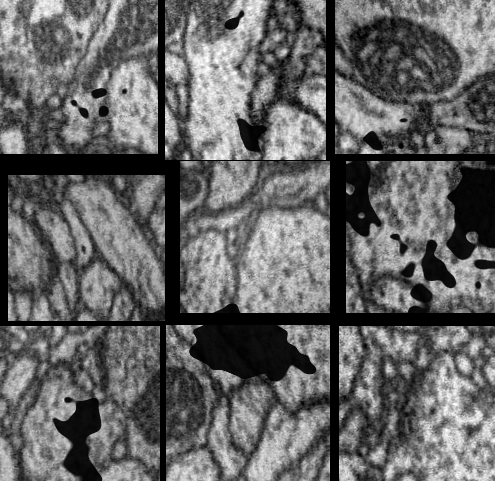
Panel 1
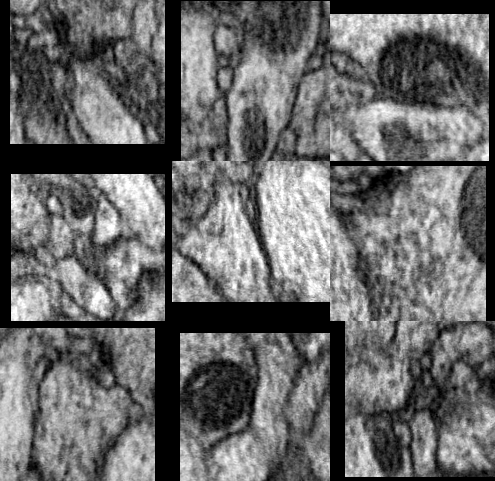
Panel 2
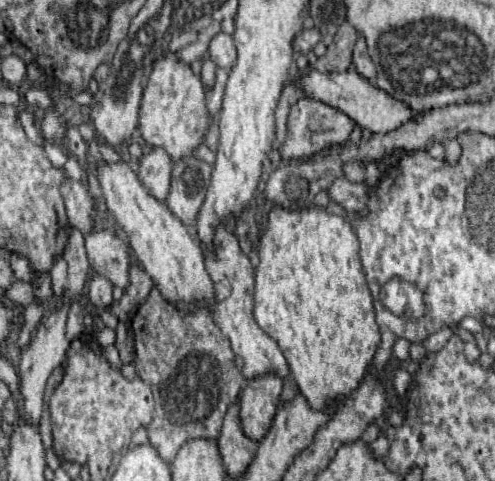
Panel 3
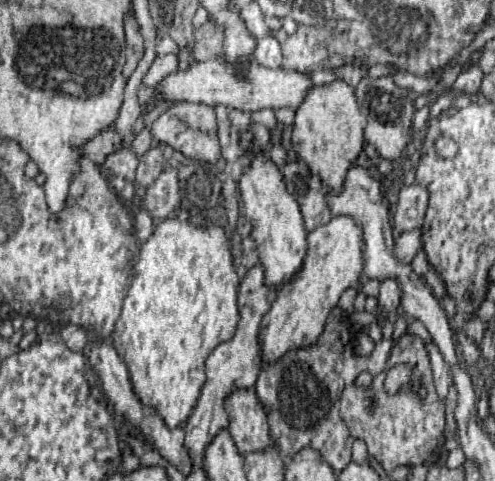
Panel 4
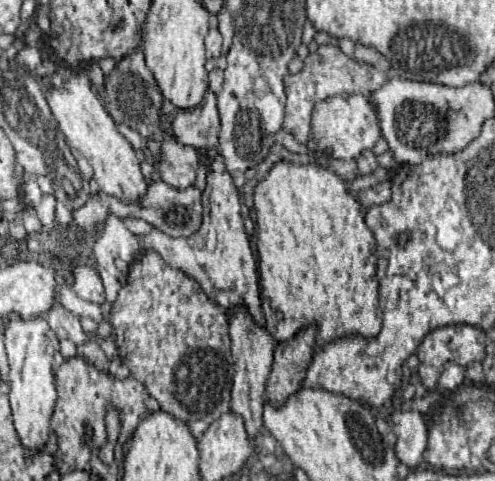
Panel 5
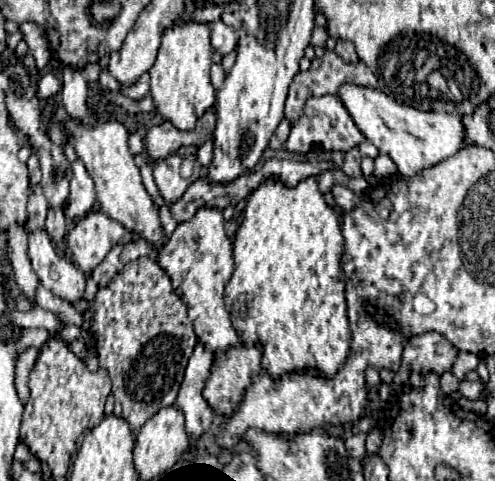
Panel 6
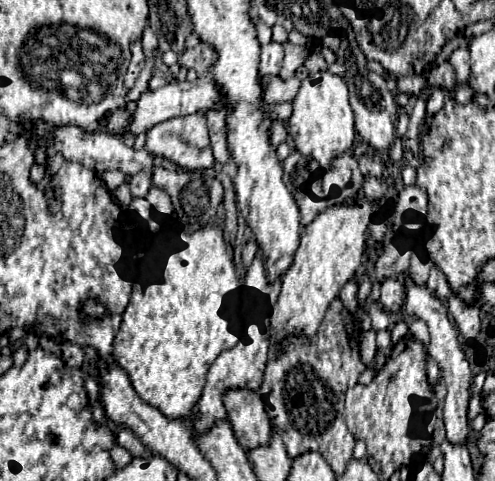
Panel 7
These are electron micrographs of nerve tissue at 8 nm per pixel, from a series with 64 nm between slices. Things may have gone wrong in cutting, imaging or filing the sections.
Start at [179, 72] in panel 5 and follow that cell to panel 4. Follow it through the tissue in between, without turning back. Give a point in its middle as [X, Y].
[328, 135]

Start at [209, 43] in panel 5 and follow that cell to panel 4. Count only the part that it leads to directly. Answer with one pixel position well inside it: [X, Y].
[267, 54]

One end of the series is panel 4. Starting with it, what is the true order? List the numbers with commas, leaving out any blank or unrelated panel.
4, 7, 3, 1, 6, 2, 5

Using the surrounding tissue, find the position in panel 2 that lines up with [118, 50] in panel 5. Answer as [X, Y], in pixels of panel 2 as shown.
[128, 30]

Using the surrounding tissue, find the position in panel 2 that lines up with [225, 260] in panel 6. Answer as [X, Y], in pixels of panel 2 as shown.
[256, 252]

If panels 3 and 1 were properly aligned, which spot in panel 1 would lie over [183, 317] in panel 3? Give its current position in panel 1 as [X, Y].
[150, 340]

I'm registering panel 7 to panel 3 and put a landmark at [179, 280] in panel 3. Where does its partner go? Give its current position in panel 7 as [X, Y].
[312, 282]

